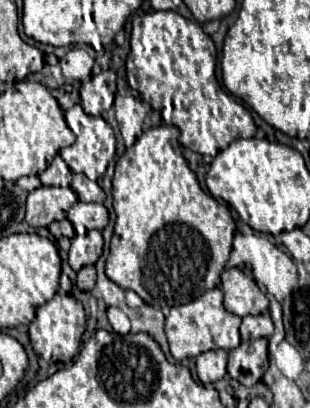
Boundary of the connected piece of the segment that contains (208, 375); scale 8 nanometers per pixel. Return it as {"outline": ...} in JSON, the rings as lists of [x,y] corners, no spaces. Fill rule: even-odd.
{"outline":[[[209,350],[197,356],[197,376],[203,384],[217,382],[225,376],[227,366],[227,352],[225,350]]]}

